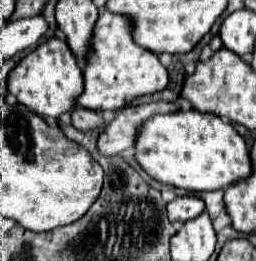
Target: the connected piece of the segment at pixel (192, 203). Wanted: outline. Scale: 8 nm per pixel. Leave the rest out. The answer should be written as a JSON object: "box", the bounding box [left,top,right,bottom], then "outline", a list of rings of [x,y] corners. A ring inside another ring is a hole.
{"box":[168,195,204,223],"outline":[[[194,195],[176,197],[168,203],[168,219],[172,223],[186,223],[188,219],[198,217],[200,213],[204,213],[204,201]]]}

